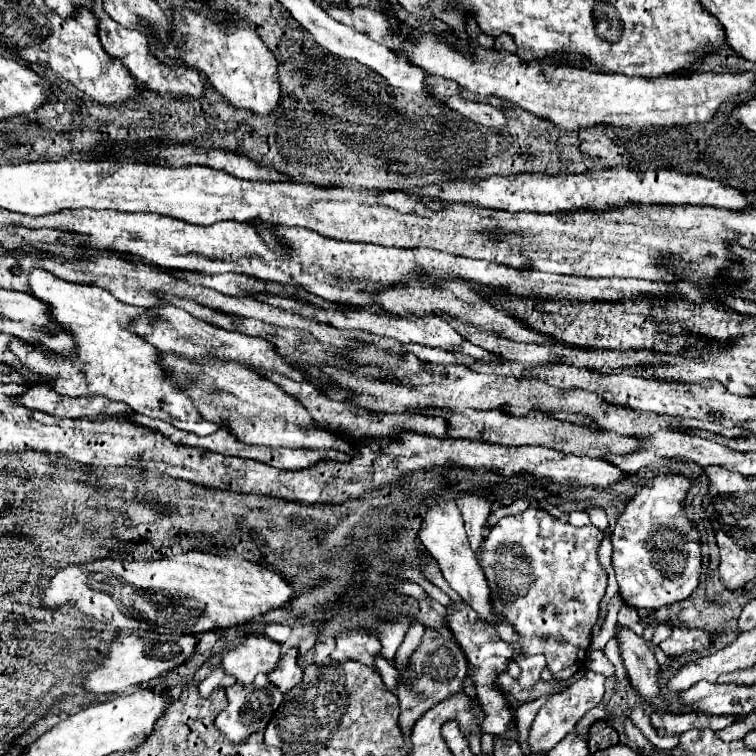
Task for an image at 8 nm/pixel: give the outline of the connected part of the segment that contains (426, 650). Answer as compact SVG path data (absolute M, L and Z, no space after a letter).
M439 626L439 630L433 630L433 628L425 630L417 650L411 654L411 668L417 674L415 682L413 684L399 684L399 688L397 688L397 698L399 698L399 708L401 708L399 724L401 724L401 732L405 738L409 738L413 724L429 708L433 708L441 700L447 700L455 694L465 692L465 678L467 678L465 656L461 652L461 648L457 646L457 642L453 640L447 626Z

